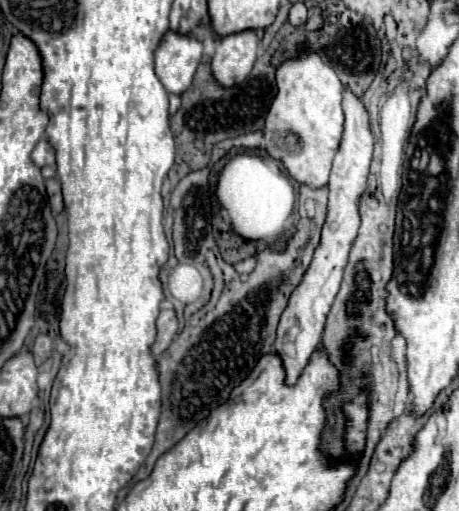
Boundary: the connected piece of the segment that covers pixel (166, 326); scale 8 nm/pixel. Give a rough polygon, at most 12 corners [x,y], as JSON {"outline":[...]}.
{"outline":[[174,310],[160,312],[150,346],[154,358],[170,346],[178,332]]}

